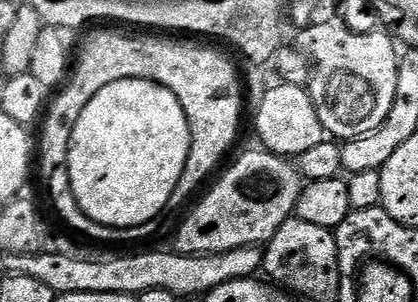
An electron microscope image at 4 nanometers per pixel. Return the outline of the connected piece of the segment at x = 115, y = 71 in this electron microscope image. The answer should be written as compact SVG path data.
M94 30L83 40L82 51L79 54L77 51L72 73L55 93L59 94L55 98L53 95L52 102L56 106L83 107L86 106L86 98L96 96L100 88L108 88L108 84L116 80L133 78L143 78L168 88L176 100L180 100L186 113L190 125L190 155L172 199L175 207L182 206L190 197L195 197L194 189L214 169L219 169L218 161L222 154L228 153L238 138L238 125L242 122L243 83L238 83L233 64L214 50L185 46L182 42L161 42L158 38L129 38L114 30Z

